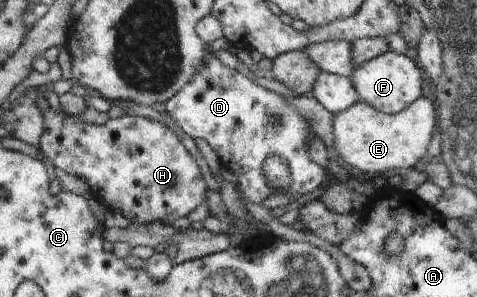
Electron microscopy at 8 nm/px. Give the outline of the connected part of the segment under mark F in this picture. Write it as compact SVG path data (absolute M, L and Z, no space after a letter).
M387 51L375 58L360 64L348 77L353 85L359 101L372 106L377 112L393 115L411 106L415 100L423 96L423 80L415 63L403 54Z

